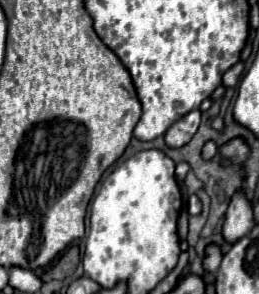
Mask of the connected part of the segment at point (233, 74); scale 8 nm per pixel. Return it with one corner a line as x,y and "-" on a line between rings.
243,63
233,65
233,67
223,75
223,85
225,85
225,87
233,87
233,85
237,83
237,79
239,79
241,73
243,73

